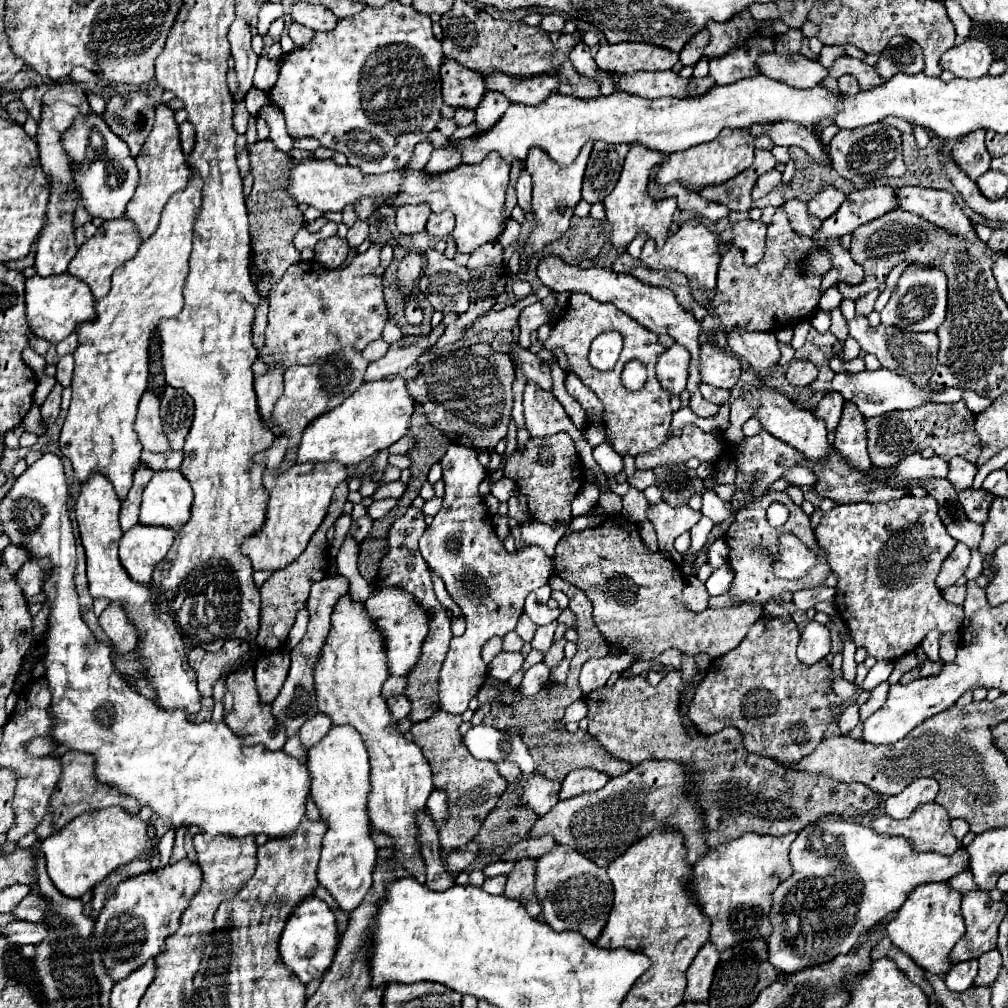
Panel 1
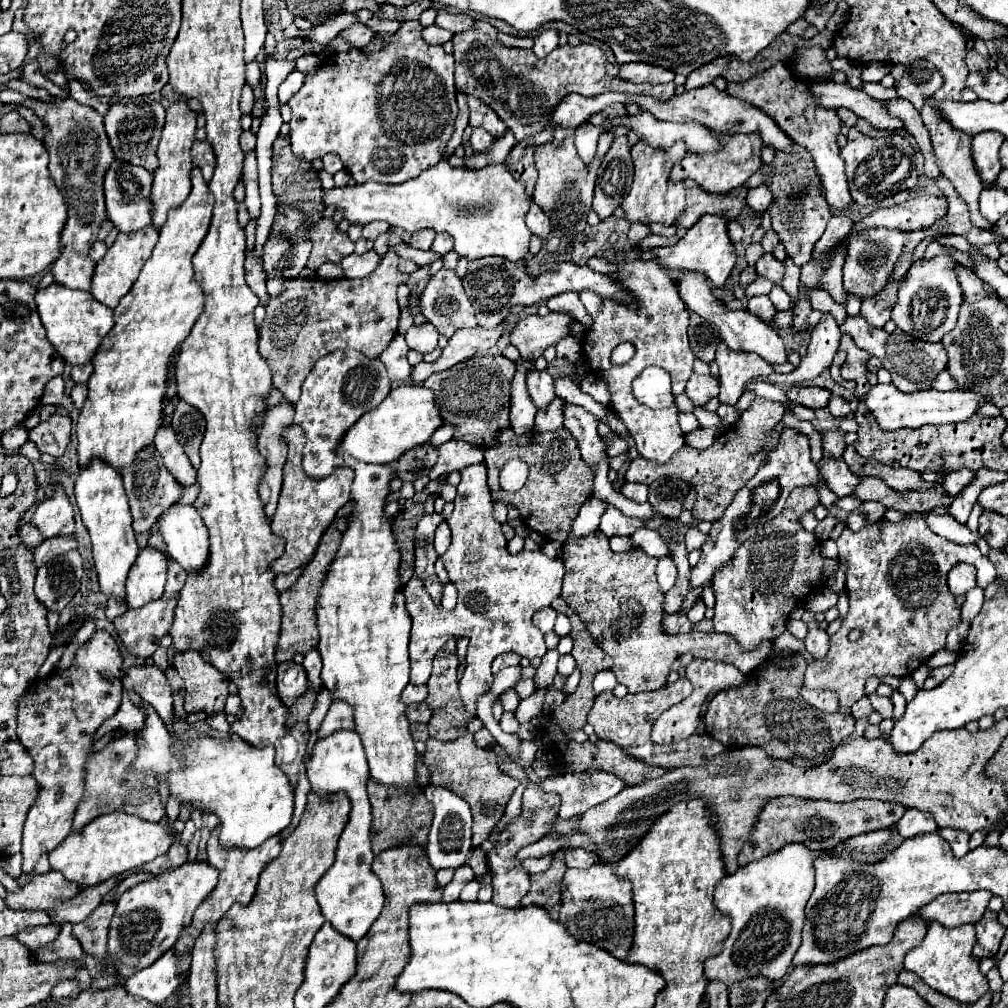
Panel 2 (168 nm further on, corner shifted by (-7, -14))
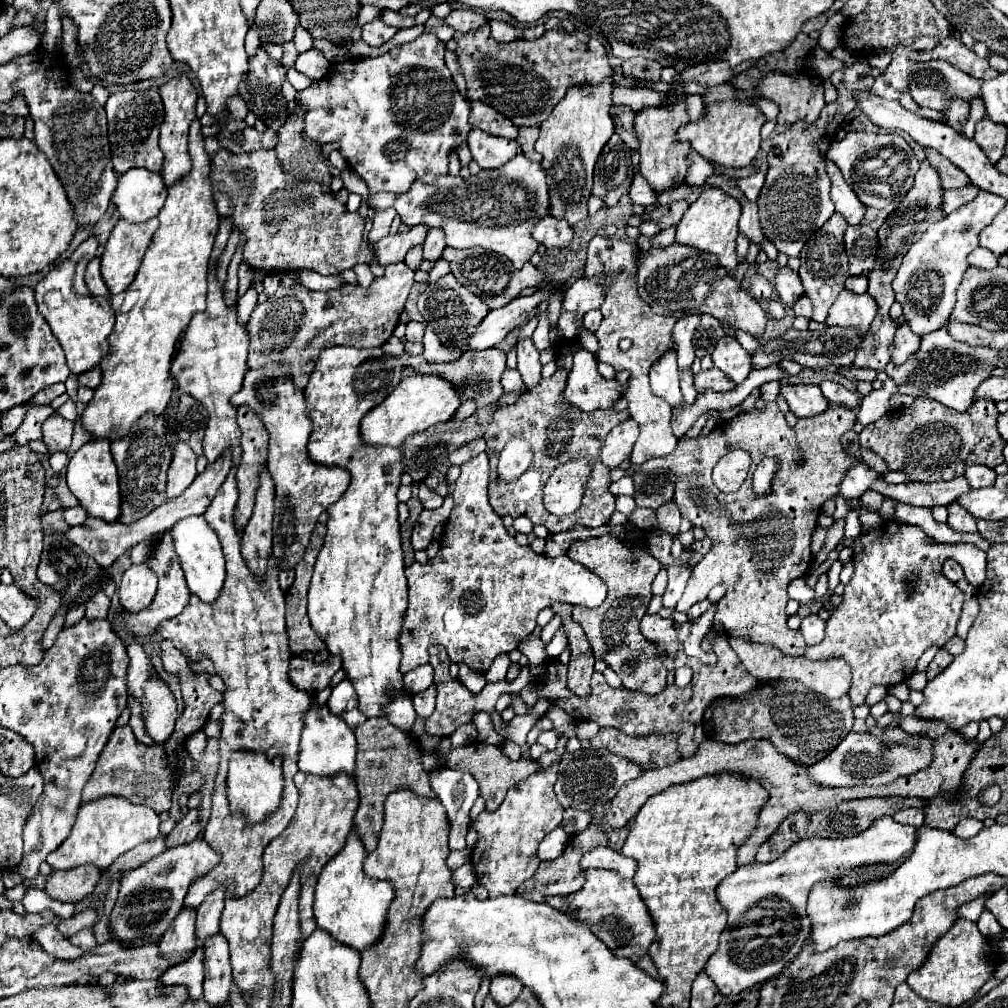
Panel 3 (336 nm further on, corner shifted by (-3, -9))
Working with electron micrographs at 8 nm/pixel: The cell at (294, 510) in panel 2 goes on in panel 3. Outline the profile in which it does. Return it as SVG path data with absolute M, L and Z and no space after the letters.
M267 365L265 369L249 369L239 393L231 397L235 407L251 405L269 431L267 469L275 481L275 521L273 521L273 555L281 567L291 569L309 545L309 537L319 515L333 505L349 487L349 471L343 467L317 465L307 455L307 439L311 435L311 419L305 415L303 391L295 389L287 379L287 369Z

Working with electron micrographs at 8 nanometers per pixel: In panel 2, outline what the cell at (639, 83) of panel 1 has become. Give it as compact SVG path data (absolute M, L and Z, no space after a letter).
M477 20L471 30L453 36L455 44L455 84L461 92L471 94L489 104L495 114L515 134L515 140L523 140L551 126L551 114L555 106L571 92L581 96L597 96L603 92L629 92L651 94L653 98L667 100L675 94L675 84L633 84L623 78L611 78L605 70L607 56L593 44L557 46L545 58L537 58L533 50L507 48L497 40L497 28L487 20Z

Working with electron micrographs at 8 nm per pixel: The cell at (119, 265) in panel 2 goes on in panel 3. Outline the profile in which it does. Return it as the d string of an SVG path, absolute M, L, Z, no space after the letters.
M119 219L115 229L111 231L107 245L105 245L105 251L101 255L101 275L103 275L103 281L105 281L111 295L123 293L131 285L131 281L133 281L133 277L141 265L141 259L143 259L149 243L151 243L151 237L157 229L157 223L159 223L157 219L149 219L145 223L135 225L135 223L127 223L127 221Z

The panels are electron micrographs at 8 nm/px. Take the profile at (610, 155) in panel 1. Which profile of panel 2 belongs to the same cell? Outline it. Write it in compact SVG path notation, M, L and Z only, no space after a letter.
M621 136L613 140L609 152L605 154L595 182L593 208L601 216L601 220L609 218L615 212L615 208L623 202L627 192L631 190L631 182L633 182L631 148L627 144L627 136Z

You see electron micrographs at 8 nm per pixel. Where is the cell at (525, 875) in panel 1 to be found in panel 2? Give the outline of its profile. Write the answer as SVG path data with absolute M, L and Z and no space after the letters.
M563 848L563 850L555 852L553 866L547 872L531 876L531 880L533 880L531 890L521 900L521 904L539 904L547 912L557 916L557 910L561 906L561 882L563 882L563 874L567 870L567 866L565 866L567 850L571 850L571 848Z

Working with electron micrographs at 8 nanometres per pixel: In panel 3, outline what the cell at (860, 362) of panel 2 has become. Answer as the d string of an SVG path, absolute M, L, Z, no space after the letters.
M917 397L911 407L901 409L901 411L889 411L881 419L869 423L861 433L859 433L859 445L877 453L889 467L889 471L903 471L909 475L911 481L949 481L957 475L963 475L963 471L973 465L981 463L987 467L995 467L1003 463L1003 447L1005 441L997 433L997 409L993 401L979 399L975 401L965 413L959 413L955 409L947 409L939 401L931 401L927 397Z

